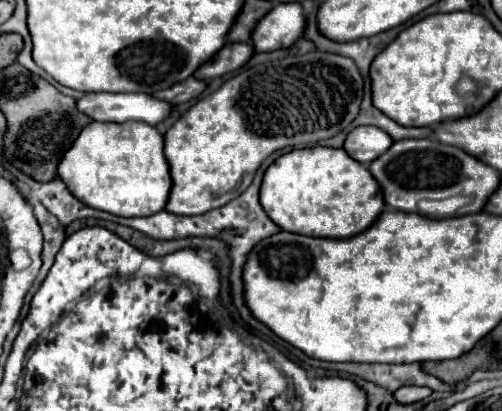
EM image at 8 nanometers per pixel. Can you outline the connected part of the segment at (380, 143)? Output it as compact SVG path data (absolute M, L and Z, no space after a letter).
M358 126L346 136L344 150L358 162L370 164L380 154L384 154L390 148L390 144L392 138L384 130L376 126Z

